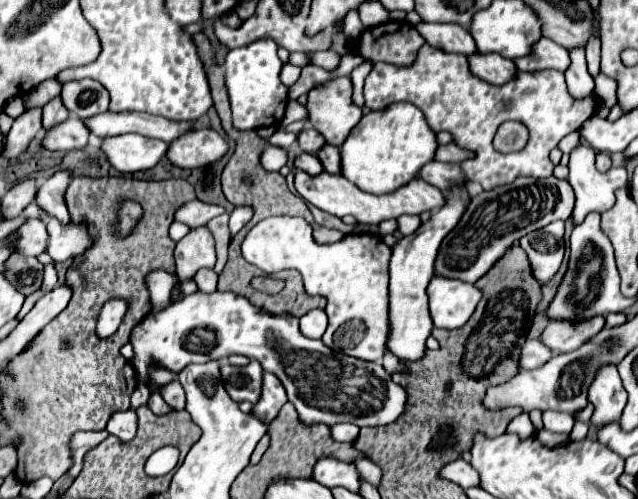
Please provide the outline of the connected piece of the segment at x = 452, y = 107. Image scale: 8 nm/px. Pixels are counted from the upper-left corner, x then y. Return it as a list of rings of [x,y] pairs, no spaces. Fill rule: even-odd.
[[[430,44],[420,48],[416,64],[412,66],[376,62],[372,72],[366,76],[364,100],[370,110],[382,110],[394,102],[412,102],[424,112],[426,122],[434,132],[446,130],[452,134],[452,142],[464,150],[470,150],[474,158],[460,162],[460,168],[468,179],[467,188],[471,197],[492,190],[494,186],[510,184],[518,176],[548,178],[554,170],[548,158],[550,150],[558,146],[564,136],[578,130],[590,116],[594,116],[600,106],[596,92],[580,100],[572,98],[560,70],[518,70],[516,80],[494,86],[470,72],[466,56],[456,52],[440,52]],[[506,120],[522,122],[530,134],[528,146],[510,154],[502,154],[492,146],[498,126]]]

